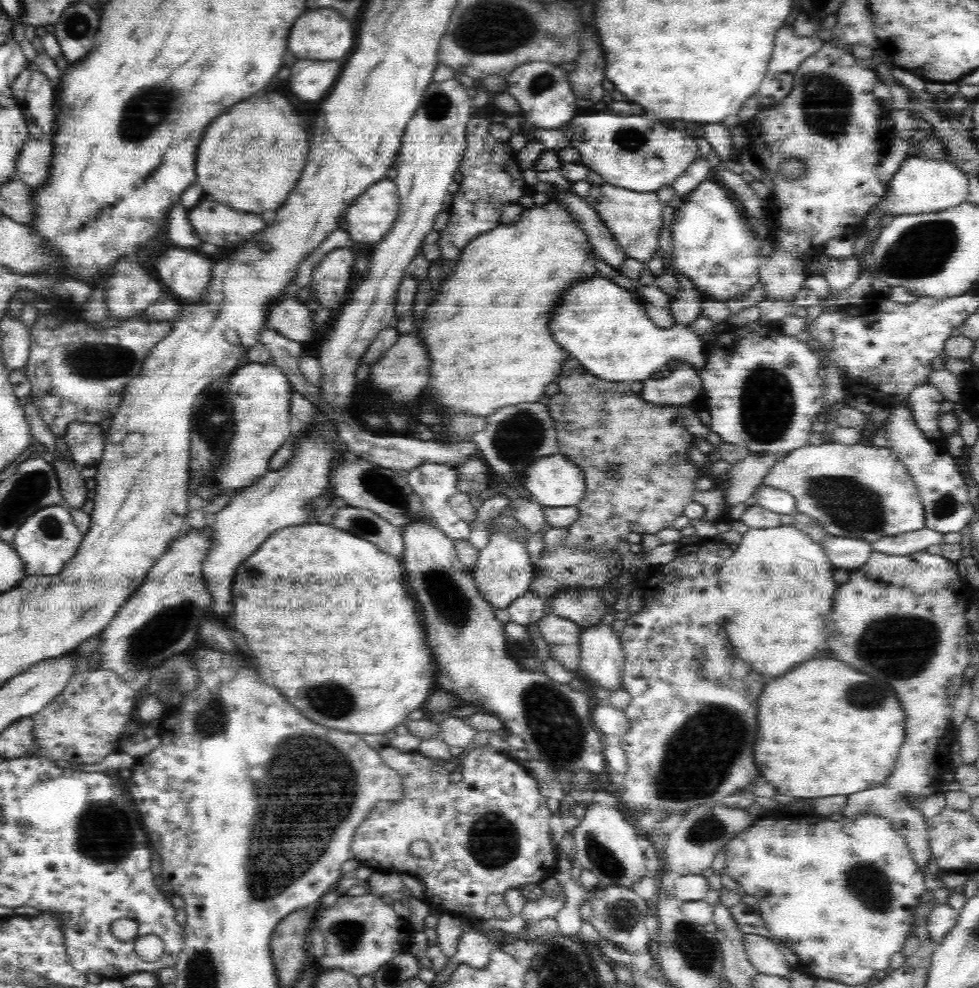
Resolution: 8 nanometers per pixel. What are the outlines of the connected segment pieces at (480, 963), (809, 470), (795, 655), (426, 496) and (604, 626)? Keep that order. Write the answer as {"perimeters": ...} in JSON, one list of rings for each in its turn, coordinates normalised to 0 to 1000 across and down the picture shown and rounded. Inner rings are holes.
{"perimeters":[[[[472,945],[466,957],[466,968],[460,972],[460,976],[466,974],[470,977],[470,974],[476,974],[486,981],[495,980],[501,975],[503,964],[507,960],[507,955],[503,954],[494,945]]],[[[845,444],[838,450],[821,450],[809,455],[799,467],[790,471],[778,488],[780,493],[803,496],[813,506],[815,520],[834,524],[845,540],[864,545],[885,546],[895,549],[897,545],[936,538],[946,534],[942,507],[928,477],[917,467],[907,452],[865,450]]],[[[810,531],[766,535],[759,540],[755,552],[751,553],[746,565],[737,570],[733,578],[737,597],[750,597],[754,605],[764,603],[768,609],[768,613],[764,615],[760,611],[752,626],[742,632],[742,640],[751,663],[773,681],[791,686],[805,680],[807,674],[831,666],[831,660],[842,658],[846,650],[844,626],[857,597],[856,590],[850,584],[853,576],[840,551],[829,547],[825,540]]],[[[433,469],[424,473],[416,479],[416,488],[418,492],[431,504],[433,511],[439,516],[439,522],[443,526],[445,533],[454,539],[454,541],[464,546],[478,546],[481,540],[481,532],[464,517],[463,511],[460,509],[463,503],[469,498],[467,494],[467,478],[464,474],[456,470]]],[[[622,626],[594,636],[591,655],[593,667],[589,682],[597,691],[601,694],[609,691],[623,700],[633,697],[637,657],[634,645],[627,639]]]]}

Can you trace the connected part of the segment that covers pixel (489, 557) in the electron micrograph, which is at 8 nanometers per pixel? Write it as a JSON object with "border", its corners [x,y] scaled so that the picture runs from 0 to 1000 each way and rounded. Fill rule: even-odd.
{"border":[[[509,538],[509,540],[501,541],[496,554],[489,558],[489,564],[481,580],[491,603],[505,616],[511,615],[511,617],[537,602],[546,585],[545,573],[541,568],[537,552],[531,546],[527,546],[522,538]]]}

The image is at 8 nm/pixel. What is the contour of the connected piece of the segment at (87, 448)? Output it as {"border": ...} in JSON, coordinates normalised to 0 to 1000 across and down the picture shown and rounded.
{"border":[[[74,426],[68,431],[64,443],[78,472],[82,475],[100,473],[107,455],[108,439],[109,435],[104,434],[101,428]]]}

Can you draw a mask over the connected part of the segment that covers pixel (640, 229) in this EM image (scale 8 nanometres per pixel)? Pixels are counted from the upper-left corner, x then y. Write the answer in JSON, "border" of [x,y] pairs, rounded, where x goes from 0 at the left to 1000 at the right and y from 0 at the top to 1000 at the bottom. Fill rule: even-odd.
{"border":[[[616,184],[614,187],[606,187],[601,198],[608,214],[631,246],[637,250],[642,261],[660,267],[666,262],[667,257],[676,256],[672,239],[676,231],[676,212],[679,207],[674,204],[670,193],[652,194]]]}

